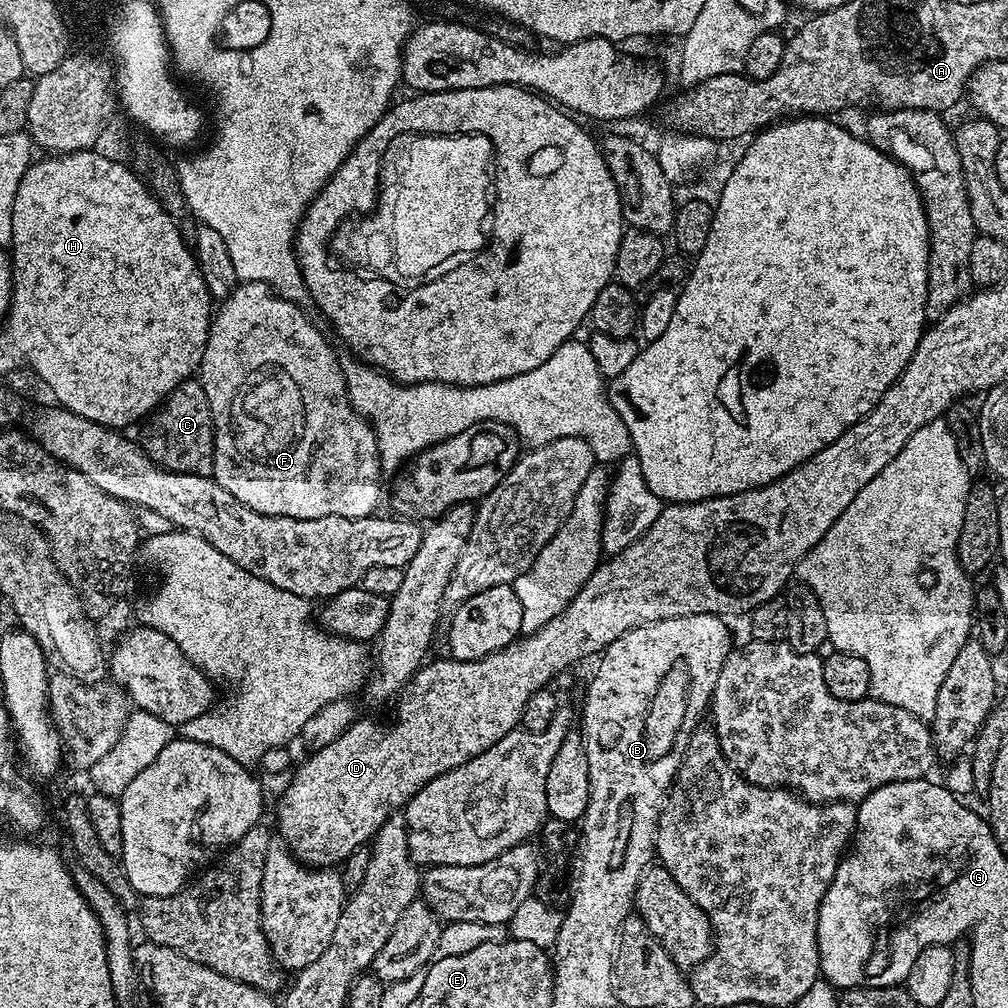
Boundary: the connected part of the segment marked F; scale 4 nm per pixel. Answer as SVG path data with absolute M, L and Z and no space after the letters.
M257 280L240 282L232 293L219 301L212 317L212 325L208 327L206 350L202 354L202 362L198 369L200 385L206 390L206 398L210 402L212 424L216 427L216 453L212 463L212 476L226 490L245 504L250 510L270 516L289 516L296 519L316 519L337 515L348 519L365 519L377 511L380 504L380 455L376 435L372 425L359 416L348 399L348 386L344 381L344 369L341 361L336 361L336 352L328 345L328 340L316 329L316 324L308 320L301 305L295 300L286 300L277 296L269 285Z

